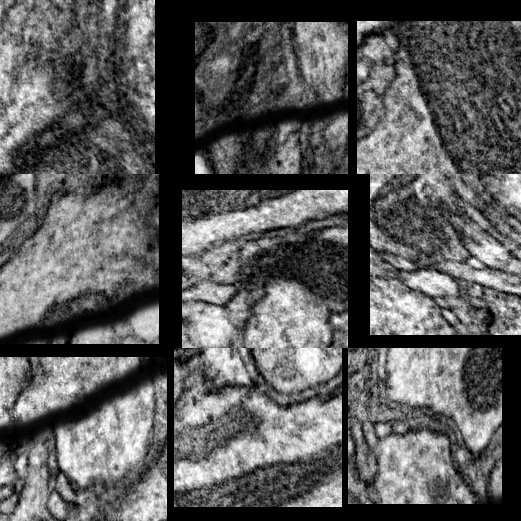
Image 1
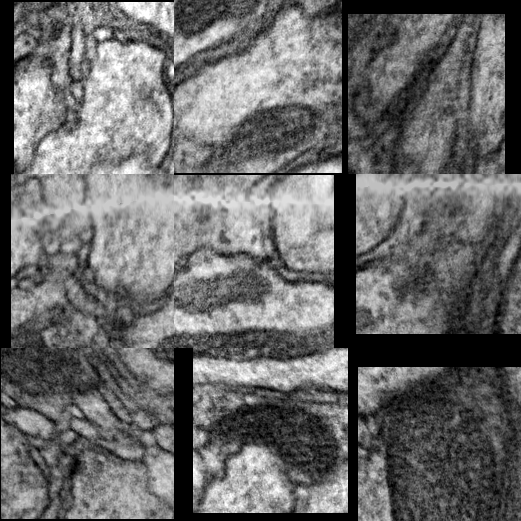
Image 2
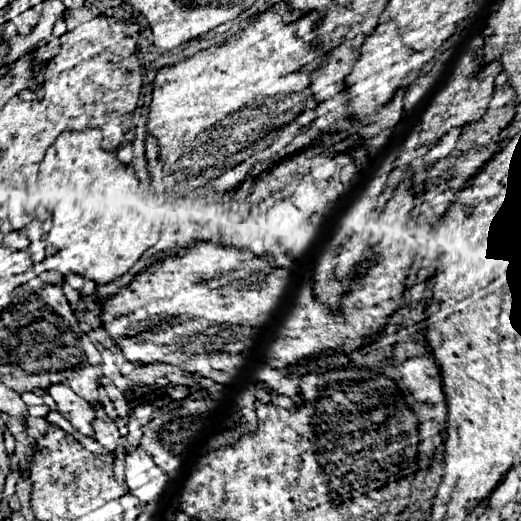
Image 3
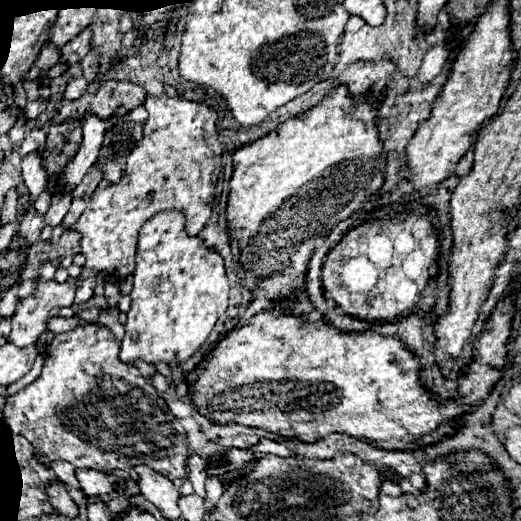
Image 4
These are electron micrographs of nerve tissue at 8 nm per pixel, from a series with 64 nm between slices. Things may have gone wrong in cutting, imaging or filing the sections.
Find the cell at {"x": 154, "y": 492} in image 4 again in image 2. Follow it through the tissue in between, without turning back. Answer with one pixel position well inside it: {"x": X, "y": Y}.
{"x": 95, "y": 407}

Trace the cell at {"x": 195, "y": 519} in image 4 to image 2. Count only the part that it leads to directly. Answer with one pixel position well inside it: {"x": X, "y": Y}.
{"x": 124, "y": 446}

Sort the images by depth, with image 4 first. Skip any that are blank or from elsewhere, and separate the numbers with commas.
4, 3, 2, 1

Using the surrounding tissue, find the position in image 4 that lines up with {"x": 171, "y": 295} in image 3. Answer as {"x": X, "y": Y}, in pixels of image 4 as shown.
{"x": 242, "y": 363}

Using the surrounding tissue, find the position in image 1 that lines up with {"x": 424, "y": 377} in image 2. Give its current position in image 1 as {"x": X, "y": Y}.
{"x": 50, "y": 125}

